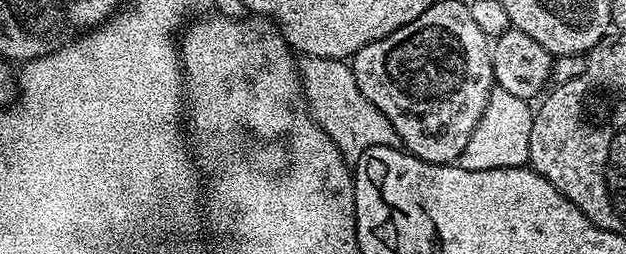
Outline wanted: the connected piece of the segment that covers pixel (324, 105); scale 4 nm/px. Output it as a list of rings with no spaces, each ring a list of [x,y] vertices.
[[[306,57],[300,65],[302,91],[310,111],[320,128],[336,143],[344,155],[357,155],[368,151],[371,145],[394,145],[396,138],[392,123],[376,106],[363,97],[354,82],[353,68],[337,57]]]

